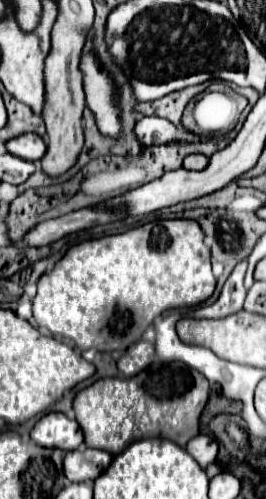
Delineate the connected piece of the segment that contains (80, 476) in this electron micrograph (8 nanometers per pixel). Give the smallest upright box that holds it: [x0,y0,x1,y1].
[64,447,112,483]

